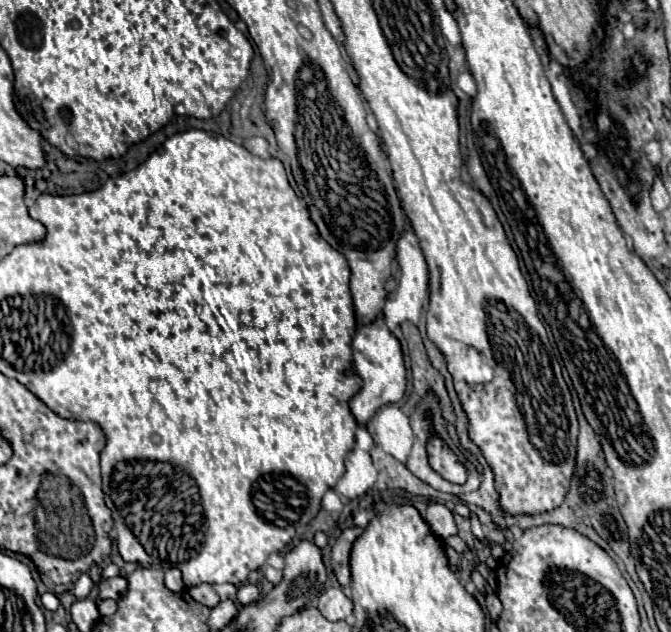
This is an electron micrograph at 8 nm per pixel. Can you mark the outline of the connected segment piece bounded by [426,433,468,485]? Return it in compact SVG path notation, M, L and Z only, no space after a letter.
M436 433L430 435L430 441L426 441L426 453L428 453L430 467L440 477L456 485L464 485L468 481L466 465L458 461L458 455L454 453L454 449L440 435Z

